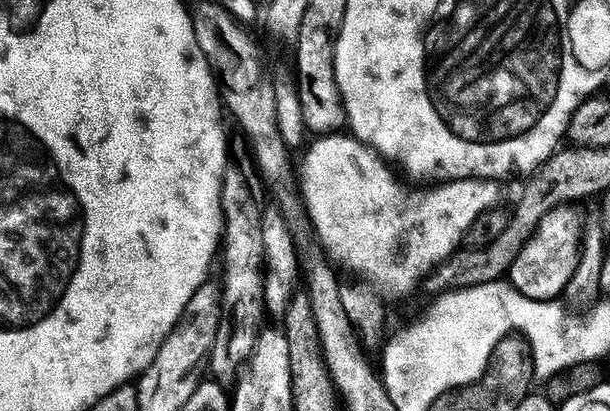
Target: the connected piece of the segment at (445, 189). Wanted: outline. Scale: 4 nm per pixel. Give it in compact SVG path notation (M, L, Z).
M346 132L324 134L315 137L313 141L302 158L302 166L300 162L300 193L310 223L314 226L314 234L335 267L343 266L344 269L359 274L363 283L369 284L387 299L402 298L405 294L412 293L417 286L421 287L426 276L463 245L468 224L472 224L480 212L495 205L493 181L458 178L454 182L443 181L427 189L430 191L419 202L401 210L394 203L391 167L370 147L362 145L357 138Z

